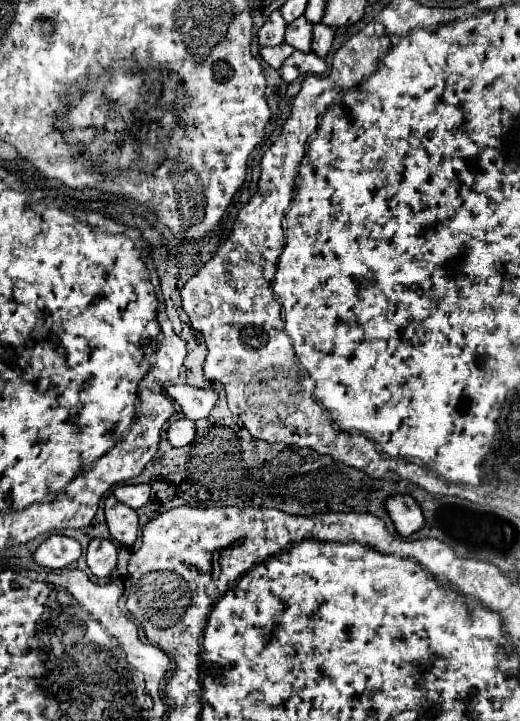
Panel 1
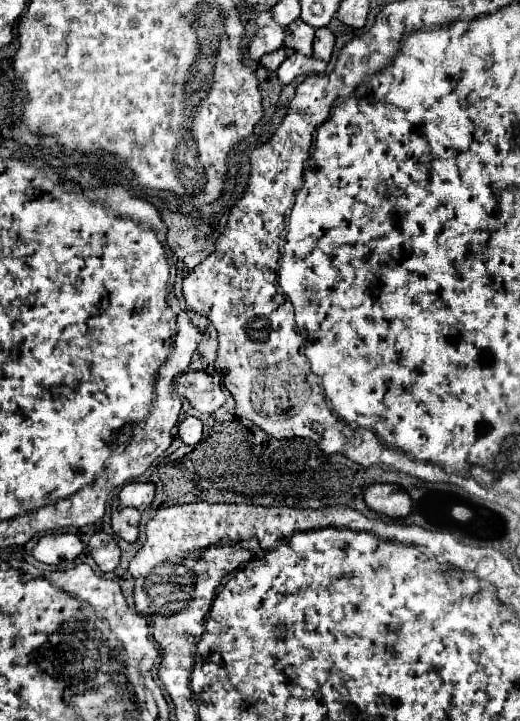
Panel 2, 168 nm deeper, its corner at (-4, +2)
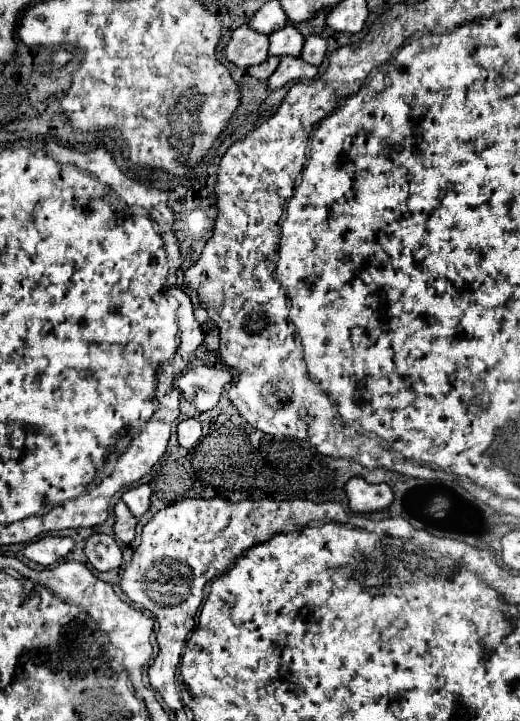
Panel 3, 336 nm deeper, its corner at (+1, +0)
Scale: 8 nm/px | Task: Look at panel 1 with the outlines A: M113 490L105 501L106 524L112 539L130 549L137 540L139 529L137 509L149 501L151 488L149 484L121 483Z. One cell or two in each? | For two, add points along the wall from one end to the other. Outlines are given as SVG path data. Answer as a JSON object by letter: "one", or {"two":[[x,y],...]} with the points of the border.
{"A":{"two":[[113,493],[120,501],[136,510]]}}

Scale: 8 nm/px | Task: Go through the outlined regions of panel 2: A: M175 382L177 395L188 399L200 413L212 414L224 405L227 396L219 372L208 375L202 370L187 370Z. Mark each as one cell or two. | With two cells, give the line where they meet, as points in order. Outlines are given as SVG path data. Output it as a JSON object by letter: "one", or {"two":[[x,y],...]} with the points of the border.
{"A":"one"}

